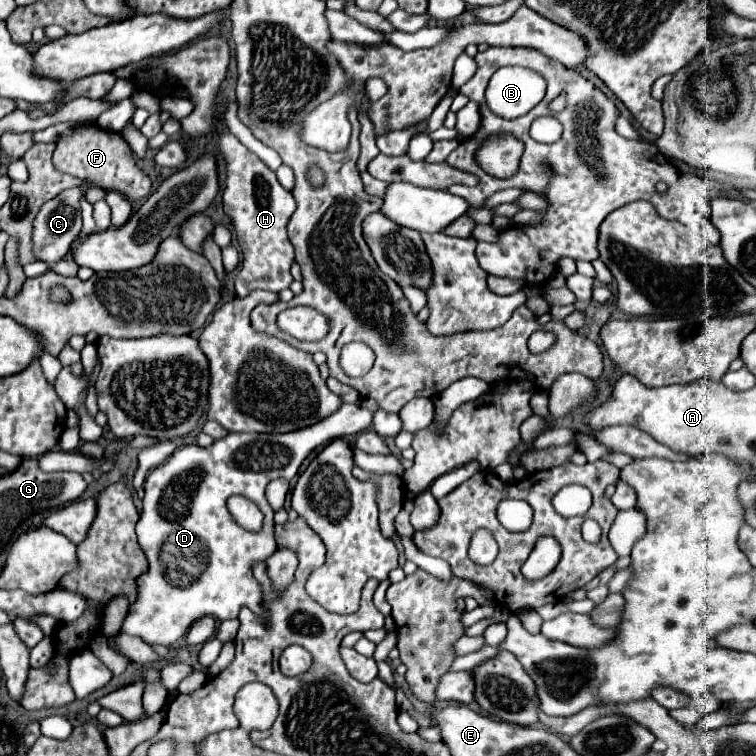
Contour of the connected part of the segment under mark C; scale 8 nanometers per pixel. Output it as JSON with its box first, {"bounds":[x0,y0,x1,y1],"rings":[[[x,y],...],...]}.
{"bounds":[33,186,85,264],"rings":[[[77,186],[77,188],[69,188],[61,192],[59,196],[43,204],[41,212],[37,214],[33,222],[33,246],[35,246],[35,254],[39,260],[55,264],[69,252],[69,246],[81,232],[81,204],[79,202],[83,196],[85,196],[83,188]]]}

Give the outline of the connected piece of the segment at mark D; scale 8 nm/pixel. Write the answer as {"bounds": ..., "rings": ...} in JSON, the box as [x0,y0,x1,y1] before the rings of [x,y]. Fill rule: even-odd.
{"bounds":[121,404,373,644],"rings":[[[343,404],[333,416],[327,416],[325,420],[319,420],[317,424],[311,424],[309,428],[299,428],[285,434],[227,434],[221,440],[215,440],[211,448],[201,448],[197,444],[189,444],[173,452],[173,456],[159,464],[151,474],[147,476],[143,488],[143,510],[141,518],[137,522],[137,536],[143,552],[149,560],[149,570],[139,578],[139,600],[129,608],[127,618],[123,620],[121,632],[129,636],[139,636],[147,644],[175,644],[181,636],[187,634],[189,626],[203,618],[203,616],[215,616],[219,620],[231,620],[239,616],[241,606],[247,606],[257,614],[265,624],[269,624],[269,610],[263,604],[263,592],[259,582],[253,578],[251,564],[263,558],[269,558],[277,550],[277,542],[274,537],[275,511],[267,498],[265,488],[271,480],[277,478],[293,478],[303,460],[319,446],[325,446],[333,442],[335,438],[345,438],[359,434],[367,428],[371,428],[373,412],[359,404]],[[229,496],[245,496],[251,502],[259,506],[263,512],[263,530],[261,532],[249,532],[241,528],[233,516],[227,510],[227,498]]]}

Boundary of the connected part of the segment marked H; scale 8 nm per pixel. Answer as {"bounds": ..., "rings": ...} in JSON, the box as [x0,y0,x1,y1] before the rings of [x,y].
{"bounds":[217,136,297,298],"rings":[[[221,136],[217,150],[227,166],[223,212],[229,216],[243,252],[243,264],[235,278],[235,294],[241,298],[253,290],[279,292],[283,288],[289,288],[289,284],[293,282],[289,270],[295,262],[293,244],[287,238],[287,222],[297,208],[293,194],[287,192],[279,184],[275,172],[269,170],[235,136]]]}

